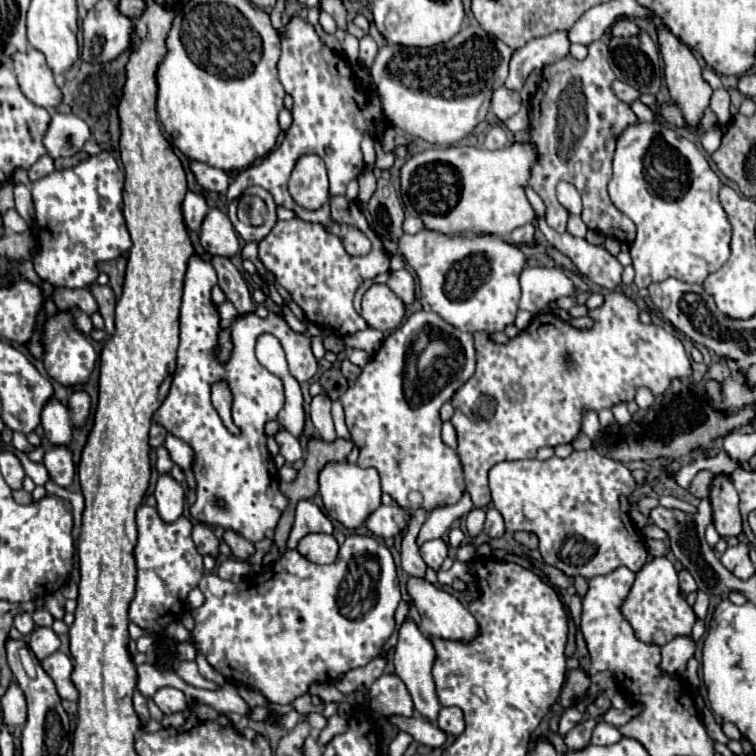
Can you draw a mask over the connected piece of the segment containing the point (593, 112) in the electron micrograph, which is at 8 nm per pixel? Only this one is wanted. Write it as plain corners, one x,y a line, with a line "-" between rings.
602,40
592,42
588,46
588,56
580,62
572,56
566,56
542,68
542,86
538,86
534,94
534,120
530,126
530,138
538,146
540,160
532,170
530,186
548,206
546,222
554,230
566,230
568,212
556,198
556,184
566,180
582,194
584,222
590,230
598,230
604,236
632,244
636,226
610,202
606,190
612,178
612,156
616,150
616,140
628,126
638,124
630,104
622,102
614,94
614,80
614,72
608,66
608,46

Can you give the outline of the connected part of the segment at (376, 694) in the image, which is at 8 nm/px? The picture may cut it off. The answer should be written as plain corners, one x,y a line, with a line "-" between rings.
382,674
370,686
370,710
384,718
392,718
392,716
412,718
414,716
412,698
404,682
398,676
390,676
390,674

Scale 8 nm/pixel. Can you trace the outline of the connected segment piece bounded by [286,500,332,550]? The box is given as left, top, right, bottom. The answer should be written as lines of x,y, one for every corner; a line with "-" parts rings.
300,500
296,506
296,520
292,526
292,532
288,536
286,548
292,550
298,546
298,542
312,532
324,532
330,534
332,532
332,522
330,518
312,502
312,500

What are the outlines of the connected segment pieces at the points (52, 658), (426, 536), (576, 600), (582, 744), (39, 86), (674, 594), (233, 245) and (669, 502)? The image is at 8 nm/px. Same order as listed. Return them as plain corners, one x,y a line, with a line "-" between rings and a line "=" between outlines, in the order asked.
58,650
58,652
54,652
54,654
50,654
48,658
42,660
42,668
54,680
60,698
78,700
78,690
70,680
70,674
72,674
72,668
74,668
70,656
66,656
64,652
=
464,492
462,498
456,504
448,504
448,506
432,510
430,516
428,516
428,520
422,526
420,534
418,534
418,544
426,542
426,540
434,540
434,538
444,536
448,532
448,528
458,518
462,518
464,514
468,514
470,510
472,510
472,498
470,498
468,492
=
574,594
574,596
572,596
572,600
570,600
570,606
568,606
568,608
570,608
570,614
572,614
574,624
579,628
582,614
582,600
578,594
=
588,720
588,722
580,722
576,724
564,738
566,746
570,752
578,752
578,750
584,750
588,744
590,744
590,736
592,736
592,730
596,726
596,720
=
30,48
26,54
14,54
12,60
20,88
32,104
52,110
62,102
62,92
54,82
54,74
38,50
=
654,558
642,566
640,572
636,572
636,580
626,596
626,600
620,606
624,618
634,628
634,634
638,640
652,644
652,646
664,646
666,642
678,638
678,636
690,636
692,626
696,622
696,614
686,602
686,598
680,592
678,584
678,572
674,564
666,558
=
214,208
206,214
202,228
200,228
200,244
212,256
230,258
240,250
238,234
234,232
230,218
224,212
220,212
218,208
=
661,496
659,498
659,505
668,509
679,509
683,512
693,514
696,512
696,507
688,502
679,500
673,496

